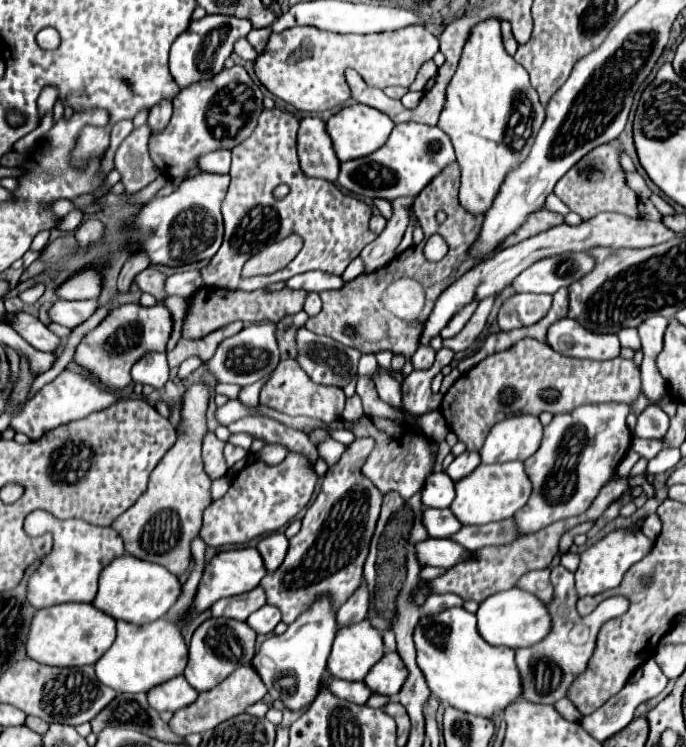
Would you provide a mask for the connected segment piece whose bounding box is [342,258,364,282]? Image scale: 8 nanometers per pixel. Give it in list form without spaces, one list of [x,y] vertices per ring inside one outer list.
[[[356,258],[356,260],[352,260],[352,264],[346,268],[346,272],[342,274],[342,278],[344,278],[346,282],[350,282],[352,278],[358,278],[362,272],[364,272],[364,264],[362,264],[360,258]]]

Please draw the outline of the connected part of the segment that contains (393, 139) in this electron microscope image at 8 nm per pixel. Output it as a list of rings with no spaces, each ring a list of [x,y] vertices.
[[[406,122],[395,125],[384,148],[374,152],[374,162],[342,162],[338,182],[358,196],[392,202],[400,196],[418,196],[422,188],[454,160],[452,142],[438,126]]]

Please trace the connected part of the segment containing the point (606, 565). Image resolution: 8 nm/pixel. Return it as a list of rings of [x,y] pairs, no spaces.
[[[626,530],[610,532],[606,538],[592,544],[590,548],[586,548],[580,554],[580,566],[576,570],[578,596],[592,596],[592,594],[600,594],[600,592],[608,590],[608,588],[620,586],[624,572],[634,562],[644,558],[650,550],[652,550],[652,540],[648,540],[642,532],[638,532],[638,534],[632,534],[632,532],[626,532]]]

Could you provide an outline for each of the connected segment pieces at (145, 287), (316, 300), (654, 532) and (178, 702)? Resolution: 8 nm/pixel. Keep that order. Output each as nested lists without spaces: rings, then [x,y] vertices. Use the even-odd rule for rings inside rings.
[[[146,268],[144,272],[140,272],[138,276],[136,276],[136,284],[140,286],[140,290],[142,292],[148,292],[148,294],[152,294],[154,298],[156,298],[156,302],[158,304],[162,304],[166,298],[168,298],[168,294],[164,294],[164,274],[162,272],[158,272],[156,268]]]
[[[312,292],[312,294],[308,296],[308,300],[306,300],[306,304],[304,304],[304,310],[306,310],[308,316],[316,316],[316,314],[320,314],[320,310],[322,310],[322,302],[320,302],[320,296],[318,296],[316,292]]]
[[[650,514],[650,516],[644,520],[642,532],[644,532],[648,538],[652,538],[652,540],[660,534],[660,518],[658,518],[658,514]]]
[[[176,676],[160,686],[154,686],[152,690],[148,690],[148,704],[158,710],[158,712],[164,712],[164,710],[180,710],[188,704],[192,704],[198,696],[198,692],[186,682],[184,676]]]

